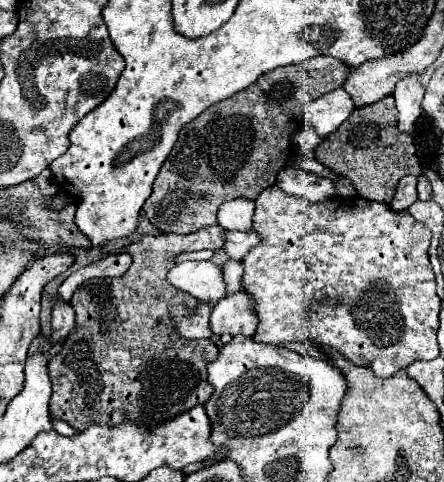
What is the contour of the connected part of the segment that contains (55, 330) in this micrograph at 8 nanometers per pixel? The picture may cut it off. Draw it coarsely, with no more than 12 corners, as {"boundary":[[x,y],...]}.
{"boundary":[[50,296],[52,342],[64,340],[74,328],[68,300]]}

